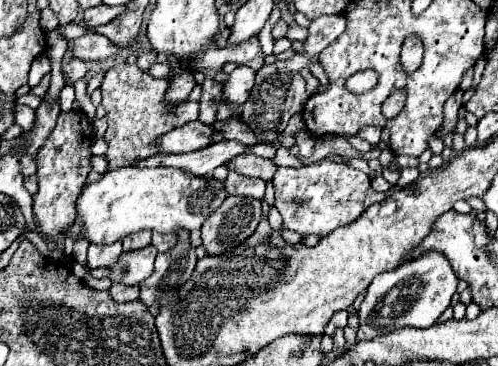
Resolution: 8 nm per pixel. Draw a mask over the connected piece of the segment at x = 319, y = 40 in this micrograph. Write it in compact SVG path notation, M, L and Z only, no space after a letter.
M325 14L321 18L315 18L309 26L309 38L305 40L305 56L315 56L325 46L335 42L343 34L345 26L347 22L343 14L333 14L333 16Z

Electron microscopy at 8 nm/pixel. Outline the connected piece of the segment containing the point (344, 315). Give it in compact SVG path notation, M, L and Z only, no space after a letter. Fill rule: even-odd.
M341 310L341 312L333 314L333 318L329 320L329 324L325 328L325 334L331 336L331 334L335 334L337 328L345 328L347 326L347 318L349 318L349 312L347 310Z

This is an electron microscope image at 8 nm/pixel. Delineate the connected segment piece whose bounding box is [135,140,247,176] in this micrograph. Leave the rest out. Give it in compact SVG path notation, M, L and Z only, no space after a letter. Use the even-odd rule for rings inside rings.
M223 140L217 144L209 144L205 150L193 150L185 154L153 154L149 158L137 160L135 166L145 168L145 166L173 166L173 168L183 168L191 174L207 176L213 174L213 170L227 160L231 160L237 154L243 154L247 146L243 146L237 140Z

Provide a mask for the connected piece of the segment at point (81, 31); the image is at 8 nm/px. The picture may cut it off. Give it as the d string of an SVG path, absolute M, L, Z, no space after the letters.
M70 23L66 25L65 27L60 27L60 33L67 39L67 40L74 40L77 39L83 35L85 35L85 29L84 27L77 25L75 23Z

